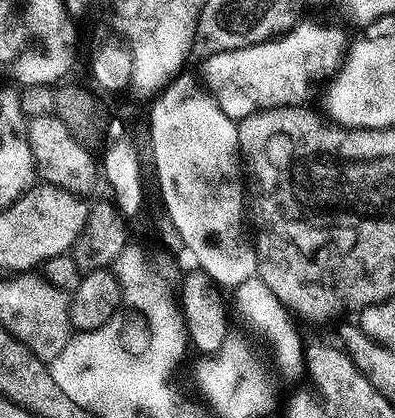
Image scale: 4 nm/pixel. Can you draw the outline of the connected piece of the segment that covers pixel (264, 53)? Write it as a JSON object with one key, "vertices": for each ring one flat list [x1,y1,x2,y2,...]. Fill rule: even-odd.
{"vertices":[[300,20,287,33,272,38,269,42,253,44,249,48,202,59,201,78,217,100,217,104,221,104,221,112,225,112,225,116,230,118,242,120,255,114,262,114,266,110,302,107,304,105,302,102,310,100,311,89,318,82,326,83,342,67,348,50,349,39,347,40,347,34,341,27]]}

